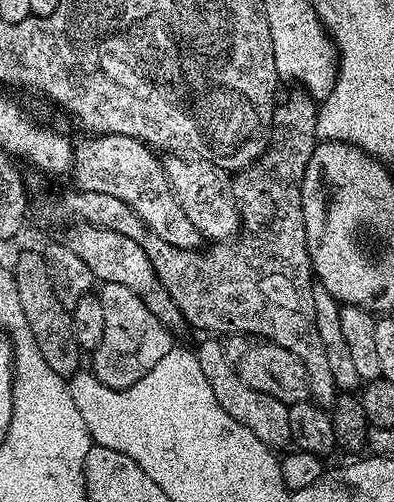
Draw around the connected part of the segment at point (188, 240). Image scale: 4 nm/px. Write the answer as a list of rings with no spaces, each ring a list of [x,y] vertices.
[[[91,135],[83,137],[73,147],[73,162],[69,172],[75,178],[74,186],[89,193],[109,193],[119,197],[133,209],[150,234],[161,241],[169,241],[177,251],[196,250],[204,242],[203,235],[193,229],[193,221],[185,217],[177,197],[173,193],[167,170],[160,156],[146,143],[124,135]]]

